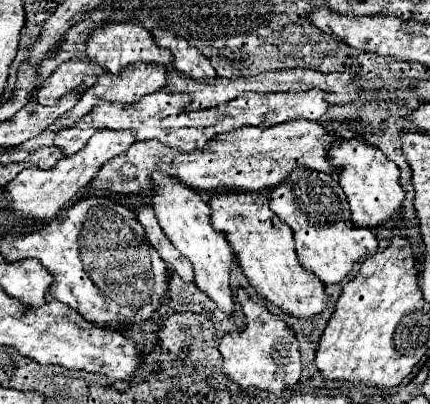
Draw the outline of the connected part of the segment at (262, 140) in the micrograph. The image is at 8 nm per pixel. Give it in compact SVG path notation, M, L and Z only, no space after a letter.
M304 119L280 123L270 129L242 127L232 133L222 133L220 137L214 137L212 141L208 141L204 151L194 149L190 153L164 147L158 141L142 141L142 143L136 141L124 155L108 161L96 173L96 177L90 181L88 187L120 195L130 193L138 195L146 189L152 191L154 187L152 173L162 171L172 179L180 181L182 185L190 185L196 191L244 189L246 193L258 193L286 181L296 167L308 167L312 171L320 171L326 175L340 173L342 167L334 167L328 161L328 149L338 141L340 137L328 133L320 123Z

